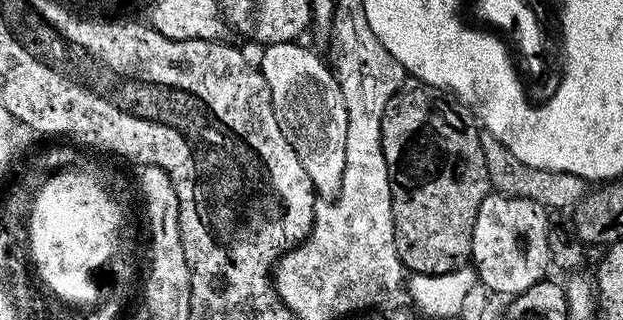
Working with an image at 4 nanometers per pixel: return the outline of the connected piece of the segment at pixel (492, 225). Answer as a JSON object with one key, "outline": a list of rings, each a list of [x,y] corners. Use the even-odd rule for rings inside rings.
{"outline":[[[497,192],[487,194],[476,212],[476,228],[472,228],[472,269],[477,274],[477,281],[486,286],[491,295],[506,294],[513,296],[523,294],[532,284],[543,281],[552,270],[548,240],[552,227],[548,219],[546,207],[536,204],[536,200],[513,198]]]}

